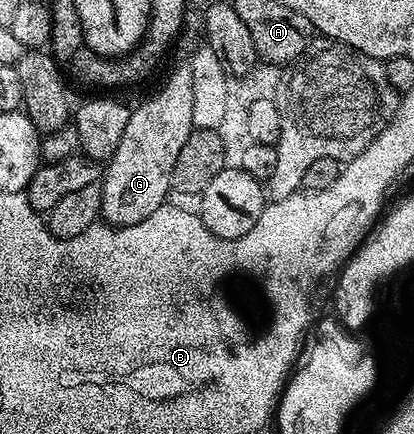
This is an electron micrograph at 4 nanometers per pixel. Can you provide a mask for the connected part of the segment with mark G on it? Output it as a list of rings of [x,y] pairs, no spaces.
[[[190,66],[175,67],[167,75],[167,80],[156,89],[138,108],[132,110],[129,125],[125,125],[125,133],[113,157],[106,160],[101,177],[102,218],[114,227],[137,224],[145,221],[160,207],[166,204],[168,193],[171,193],[173,165],[177,165],[177,157],[181,153],[185,141],[189,141],[192,131],[196,130],[193,121],[193,73]]]

